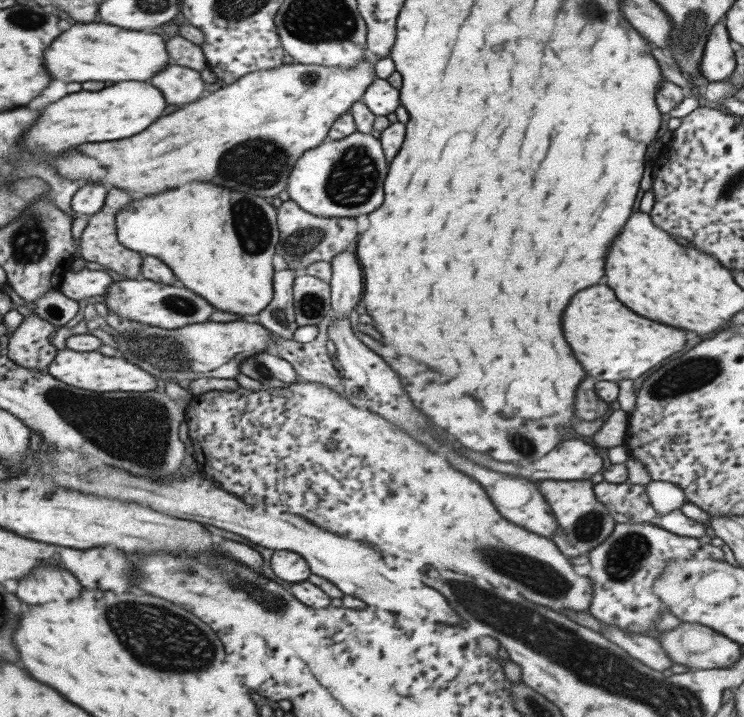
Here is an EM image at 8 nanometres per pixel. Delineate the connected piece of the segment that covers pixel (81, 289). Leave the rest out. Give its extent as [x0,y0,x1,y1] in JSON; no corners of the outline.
[58,268,113,302]

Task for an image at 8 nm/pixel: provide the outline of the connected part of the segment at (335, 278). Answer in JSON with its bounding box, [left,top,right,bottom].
[330,242,363,317]

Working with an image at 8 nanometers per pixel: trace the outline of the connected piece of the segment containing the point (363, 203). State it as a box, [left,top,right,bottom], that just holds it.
[285,131,388,218]

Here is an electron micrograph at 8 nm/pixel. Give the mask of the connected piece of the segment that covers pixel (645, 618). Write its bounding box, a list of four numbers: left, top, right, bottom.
[585,522,725,635]

